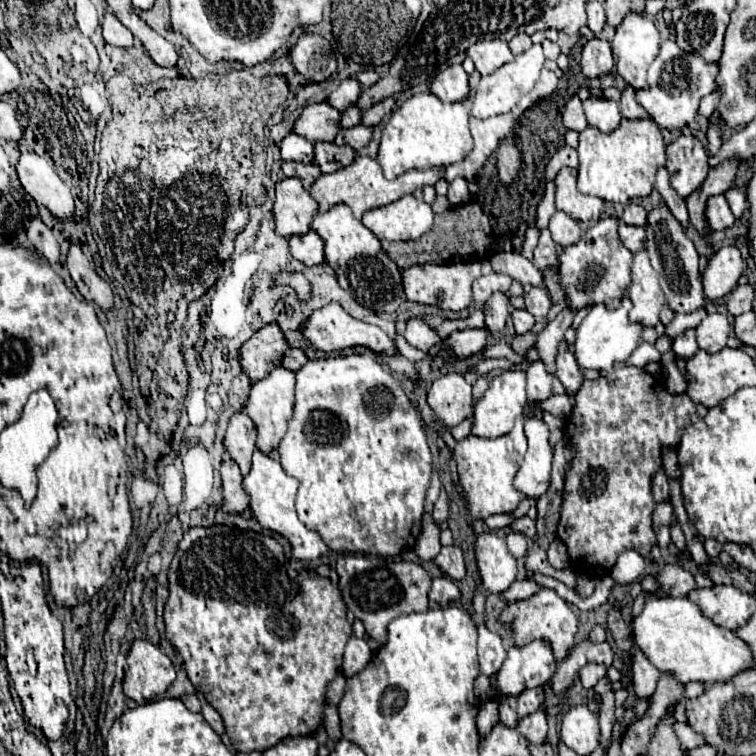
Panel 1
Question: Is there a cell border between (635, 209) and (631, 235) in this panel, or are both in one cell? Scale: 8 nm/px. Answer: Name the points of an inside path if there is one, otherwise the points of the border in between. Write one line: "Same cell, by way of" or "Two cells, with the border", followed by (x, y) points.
Two cells, with the border (620, 220), (624, 221), (626, 224), (629, 225), (645, 227)

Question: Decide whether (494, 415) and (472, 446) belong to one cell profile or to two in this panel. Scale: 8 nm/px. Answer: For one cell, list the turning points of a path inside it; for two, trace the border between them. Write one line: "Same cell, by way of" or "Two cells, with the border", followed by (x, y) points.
Two cells, with the border (471, 435), (482, 438), (498, 438), (498, 436), (511, 432), (516, 418), (523, 415)

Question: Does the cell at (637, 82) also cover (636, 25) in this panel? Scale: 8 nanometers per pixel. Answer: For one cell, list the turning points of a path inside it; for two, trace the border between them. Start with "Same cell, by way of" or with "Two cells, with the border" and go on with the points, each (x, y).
Same cell, by way of (638, 81)

